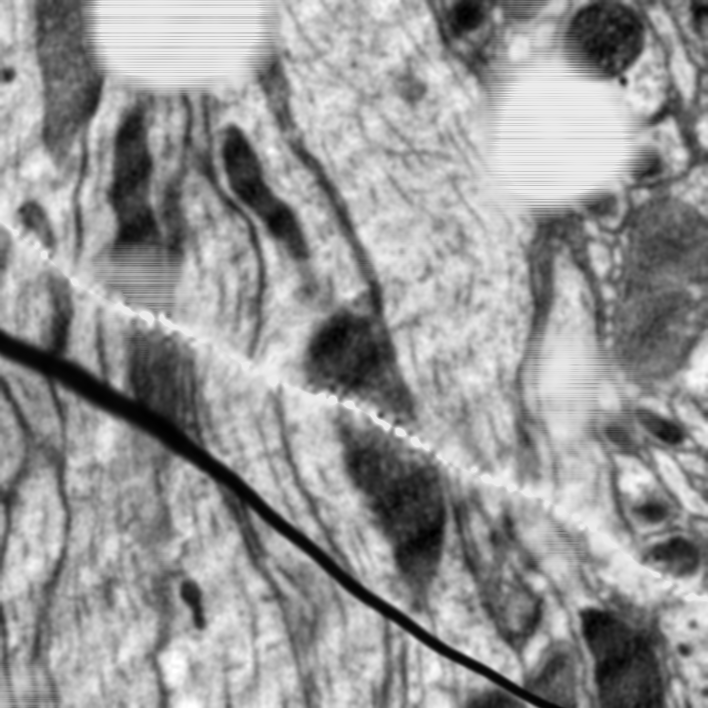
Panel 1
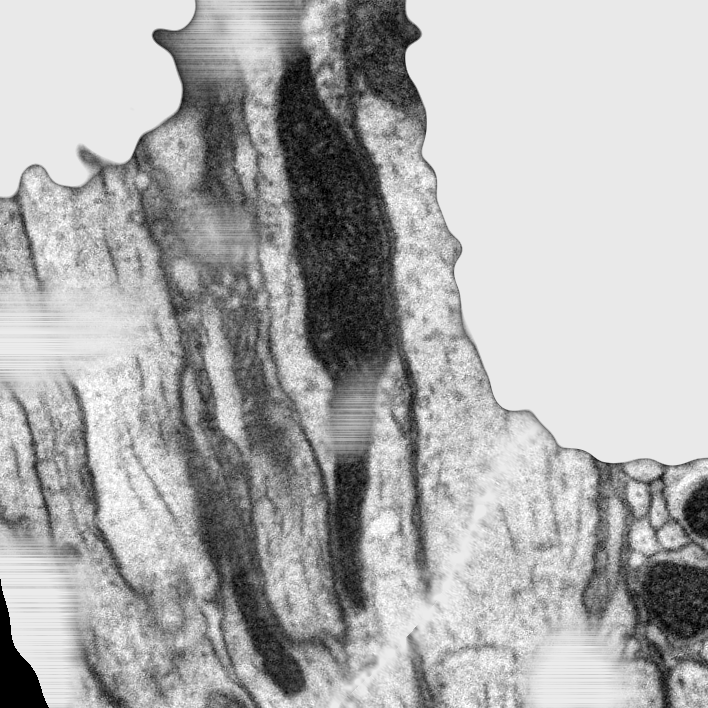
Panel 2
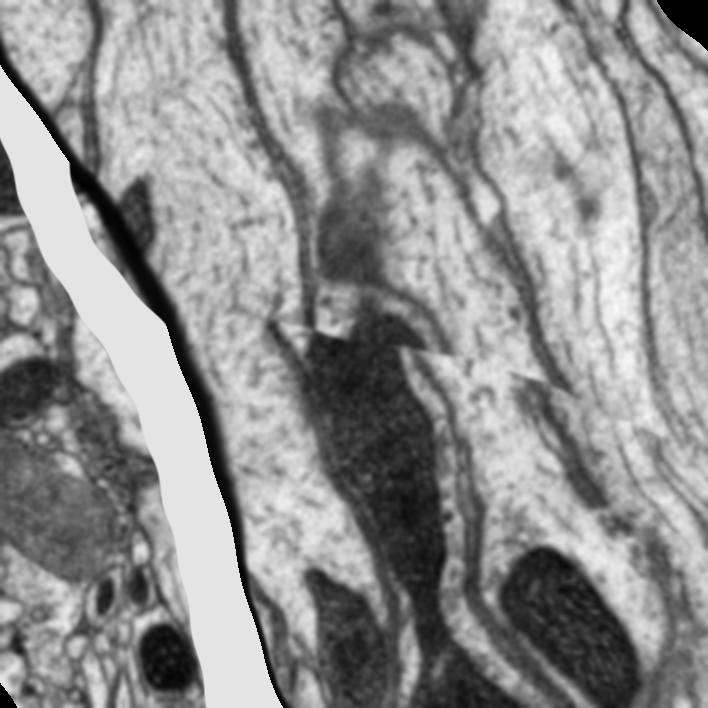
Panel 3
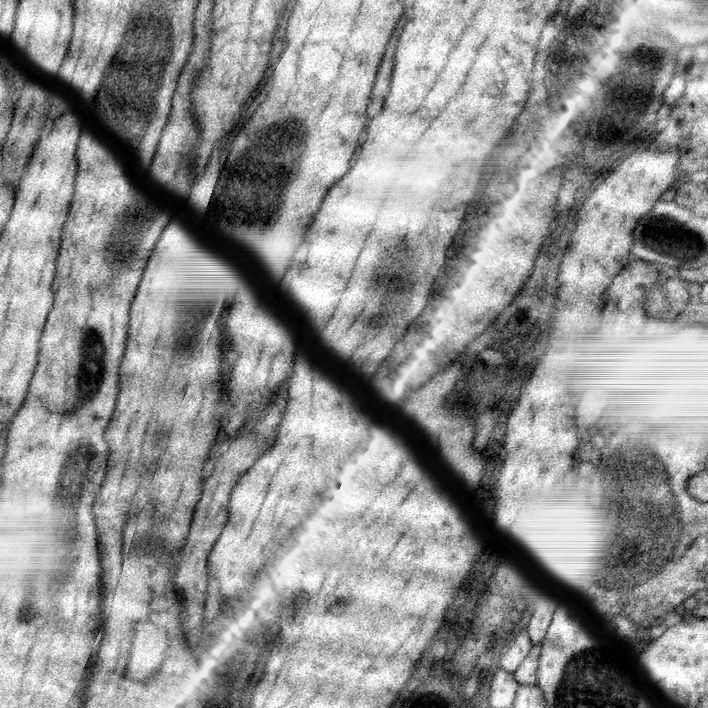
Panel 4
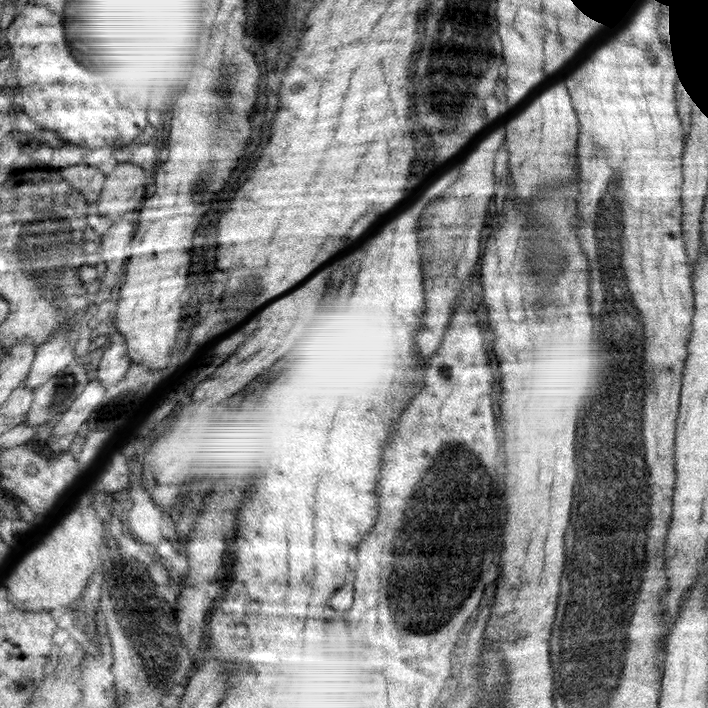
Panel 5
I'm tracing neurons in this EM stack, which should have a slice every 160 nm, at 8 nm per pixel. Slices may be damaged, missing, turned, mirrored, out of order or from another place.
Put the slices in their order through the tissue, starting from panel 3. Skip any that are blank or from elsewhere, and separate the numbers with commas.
3, 2, 1, 4, 5

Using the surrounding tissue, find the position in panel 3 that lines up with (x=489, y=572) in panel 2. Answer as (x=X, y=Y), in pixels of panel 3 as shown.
(x=200, y=175)

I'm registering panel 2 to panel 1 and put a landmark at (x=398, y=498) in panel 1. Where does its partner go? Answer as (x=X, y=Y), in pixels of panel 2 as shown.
(x=335, y=209)

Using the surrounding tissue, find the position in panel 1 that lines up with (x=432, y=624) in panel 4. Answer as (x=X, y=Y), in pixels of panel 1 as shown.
(x=447, y=97)

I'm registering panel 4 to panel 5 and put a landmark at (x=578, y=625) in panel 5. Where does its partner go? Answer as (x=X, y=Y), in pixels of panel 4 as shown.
(x=155, y=56)

